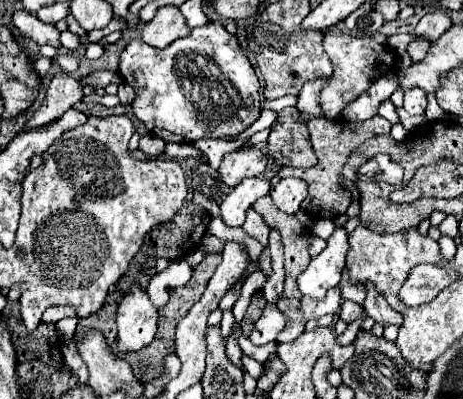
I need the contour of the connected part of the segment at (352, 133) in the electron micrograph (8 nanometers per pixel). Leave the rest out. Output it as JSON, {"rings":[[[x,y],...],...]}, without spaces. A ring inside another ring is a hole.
{"rings":[[[375,115],[367,121],[347,121],[343,117],[337,119],[327,119],[327,117],[319,117],[319,119],[311,119],[307,123],[309,133],[311,133],[311,141],[313,141],[313,151],[319,159],[319,163],[315,167],[309,169],[291,169],[291,167],[283,167],[279,171],[279,177],[301,177],[307,185],[309,185],[309,195],[305,199],[305,207],[303,211],[315,213],[319,217],[337,217],[341,213],[347,211],[347,207],[351,205],[351,191],[341,185],[343,179],[343,165],[347,163],[349,155],[361,147],[367,139],[375,137],[375,133],[389,133],[391,131],[391,123],[385,121],[383,117]]]}

